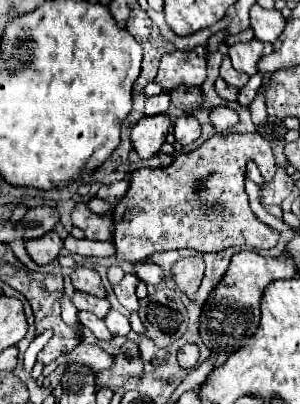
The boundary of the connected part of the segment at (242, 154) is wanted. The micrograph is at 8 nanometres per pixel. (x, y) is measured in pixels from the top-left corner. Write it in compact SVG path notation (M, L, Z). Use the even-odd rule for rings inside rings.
M257 131L255 133L231 133L231 135L213 135L209 137L199 149L179 155L173 159L169 167L159 169L137 169L129 183L129 191L113 209L113 243L117 249L119 261L134 261L135 274L146 284L158 284L164 278L163 270L150 262L143 263L143 259L151 257L157 251L169 249L193 249L197 253L219 253L233 245L249 245L257 249L271 249L279 241L279 233L269 225L261 223L249 207L249 197L245 193L245 165L255 161L257 169L263 175L263 183L271 183L275 175L275 159L267 139L263 139Z

